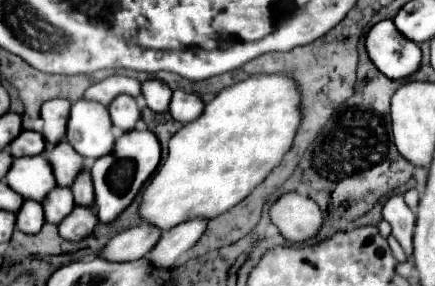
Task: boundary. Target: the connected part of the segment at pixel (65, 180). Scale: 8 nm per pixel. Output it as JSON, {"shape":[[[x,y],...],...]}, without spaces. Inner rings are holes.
{"shape":[[[67,142],[57,144],[57,146],[49,146],[47,148],[47,158],[53,164],[53,172],[57,176],[57,184],[61,184],[63,188],[71,188],[75,178],[79,176],[79,172],[85,168],[85,158],[81,158],[77,152],[73,152],[73,146]]]}

